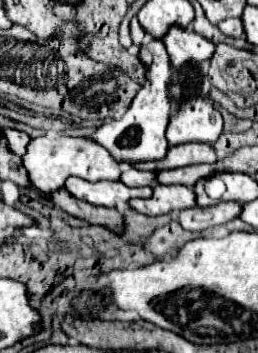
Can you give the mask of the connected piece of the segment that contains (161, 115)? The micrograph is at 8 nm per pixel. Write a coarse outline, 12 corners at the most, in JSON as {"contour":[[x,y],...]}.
{"contour":[[146,40],[146,84],[118,122],[90,140],[118,162],[162,160],[174,70]]}

